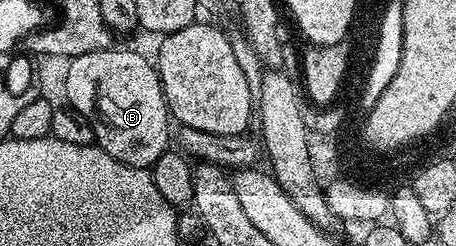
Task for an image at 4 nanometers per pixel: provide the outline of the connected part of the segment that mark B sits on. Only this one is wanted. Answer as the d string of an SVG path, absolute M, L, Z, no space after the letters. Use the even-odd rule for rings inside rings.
M118 47L71 58L66 80L67 104L92 127L97 146L115 160L134 168L151 168L169 148L170 116L153 62Z

